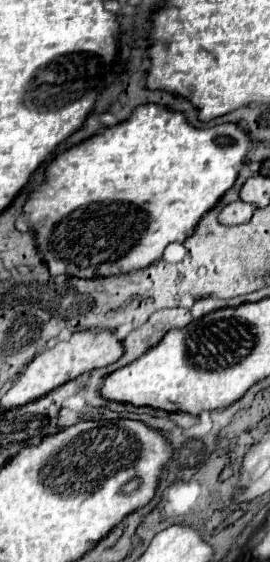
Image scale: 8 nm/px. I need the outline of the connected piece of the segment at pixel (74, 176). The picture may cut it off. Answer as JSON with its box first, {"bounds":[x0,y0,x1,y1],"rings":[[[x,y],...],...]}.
{"bounds":[24,103,254,279],"rings":[[[148,103],[138,107],[130,119],[118,123],[116,127],[108,127],[102,135],[94,135],[90,139],[86,139],[84,143],[60,153],[46,169],[46,181],[28,197],[26,205],[24,205],[24,215],[28,215],[28,225],[34,229],[36,233],[36,243],[38,249],[44,251],[44,261],[50,267],[52,275],[70,275],[70,277],[84,277],[84,279],[92,279],[92,277],[110,277],[110,275],[120,275],[120,273],[130,273],[142,267],[148,267],[150,263],[162,259],[164,247],[168,243],[184,243],[188,239],[188,235],[194,231],[194,227],[198,225],[198,221],[222,199],[222,195],[234,185],[242,165],[246,163],[246,153],[250,153],[254,141],[250,137],[250,133],[246,133],[246,129],[238,127],[238,123],[220,123],[214,127],[204,127],[204,129],[196,129],[194,125],[188,123],[188,119],[184,117],[184,113],[180,111],[170,111],[162,105],[156,103]]]}

